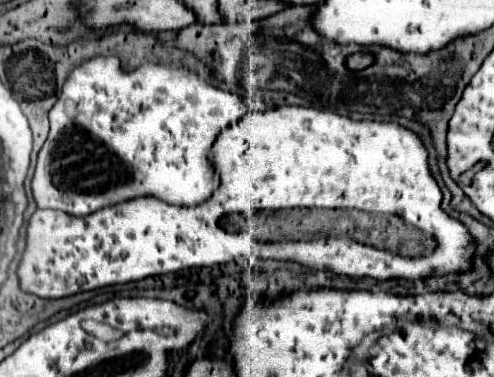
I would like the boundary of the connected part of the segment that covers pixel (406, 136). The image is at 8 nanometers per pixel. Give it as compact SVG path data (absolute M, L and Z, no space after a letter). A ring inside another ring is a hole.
M284 105L268 111L248 113L240 123L224 129L214 143L212 157L220 173L222 185L218 193L198 205L198 209L178 209L176 205L166 205L156 197L138 197L134 201L124 201L122 205L112 205L110 209L100 209L90 217L70 217L68 213L54 209L38 209L28 225L26 251L22 255L18 277L22 289L34 293L42 299L58 299L76 295L82 291L92 291L106 285L140 281L154 275L166 275L190 267L212 267L224 265L238 257L256 255L258 259L294 261L306 269L330 271L348 277L370 277L376 281L406 279L422 281L428 277L448 277L462 275L472 269L472 257L476 253L476 241L464 223L452 219L442 209L442 191L434 181L428 167L428 149L420 135L414 131L392 123L392 121L356 121L346 115L338 115L328 109ZM284 207L347 208L356 207L364 211L386 211L390 215L404 217L410 225L424 229L432 235L440 247L432 255L422 259L396 257L386 251L372 249L370 245L360 245L352 239L318 239L318 241L292 241L292 243L258 243L248 233L234 233L224 227L224 219L232 213L242 213L254 217L258 209L284 209Z

